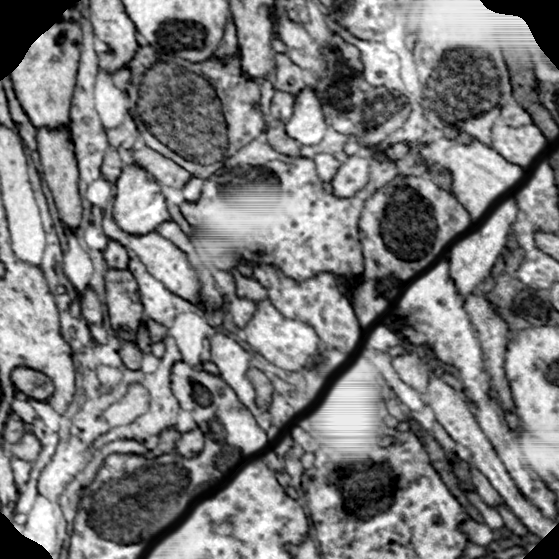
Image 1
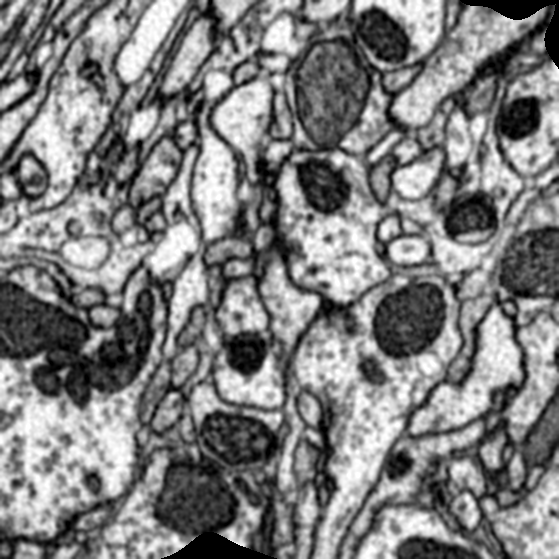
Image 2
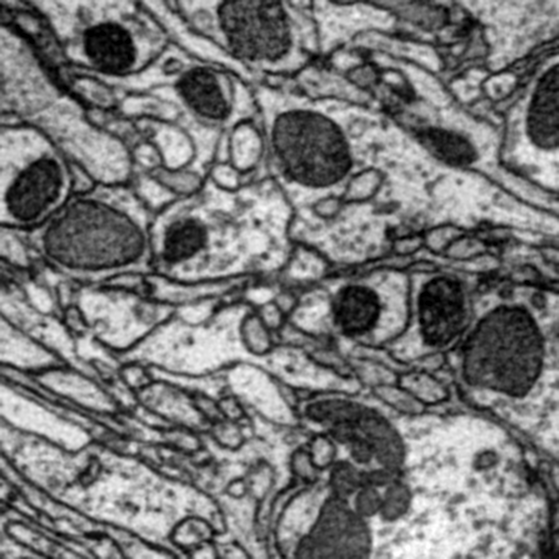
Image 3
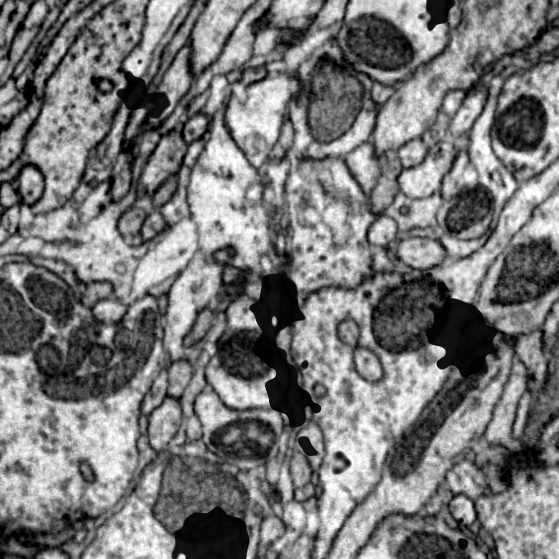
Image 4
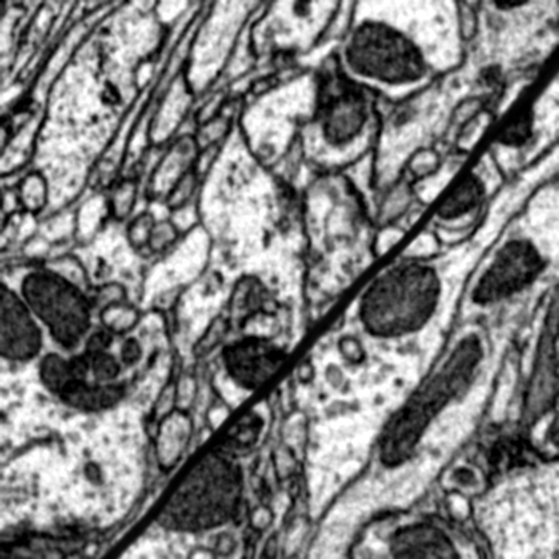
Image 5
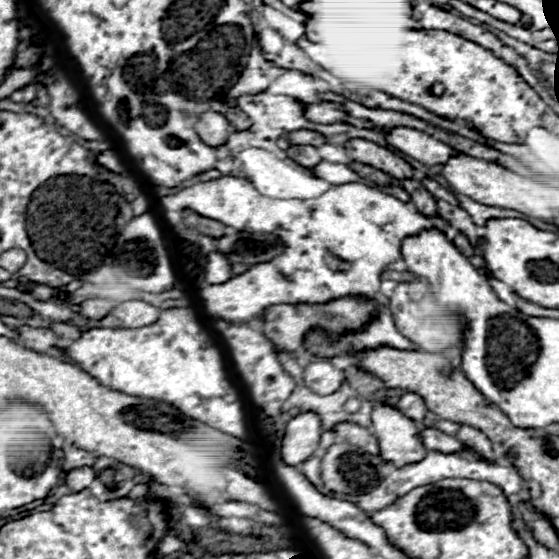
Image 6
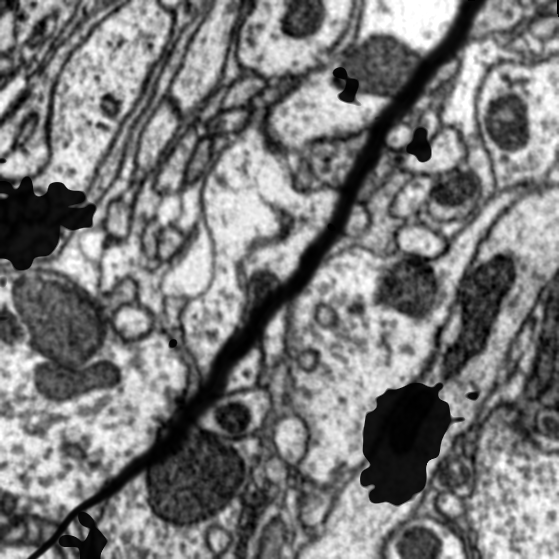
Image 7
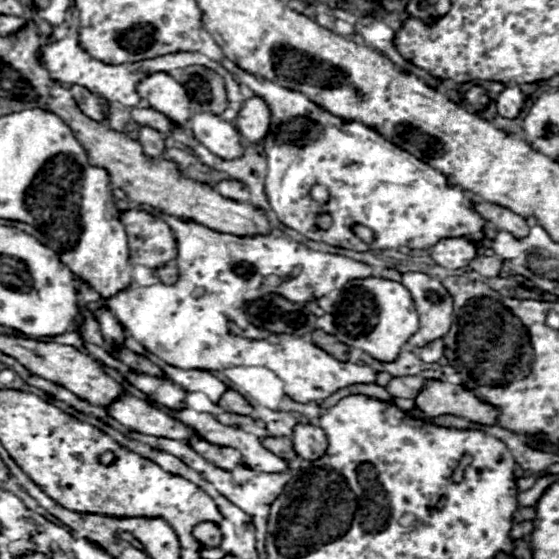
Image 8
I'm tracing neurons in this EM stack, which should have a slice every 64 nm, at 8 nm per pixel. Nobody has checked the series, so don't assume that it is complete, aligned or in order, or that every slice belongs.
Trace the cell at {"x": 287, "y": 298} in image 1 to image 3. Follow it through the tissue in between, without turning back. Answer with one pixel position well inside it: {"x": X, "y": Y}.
{"x": 306, "y": 267}

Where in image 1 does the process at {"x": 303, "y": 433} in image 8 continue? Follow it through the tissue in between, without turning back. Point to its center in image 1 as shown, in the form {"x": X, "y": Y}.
{"x": 189, "y": 446}

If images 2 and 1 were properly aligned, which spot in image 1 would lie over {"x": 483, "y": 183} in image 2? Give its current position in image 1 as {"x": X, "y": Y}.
{"x": 363, "y": 76}

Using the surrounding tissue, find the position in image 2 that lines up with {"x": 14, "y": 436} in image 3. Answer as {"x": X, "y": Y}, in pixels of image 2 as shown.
{"x": 136, "y": 7}

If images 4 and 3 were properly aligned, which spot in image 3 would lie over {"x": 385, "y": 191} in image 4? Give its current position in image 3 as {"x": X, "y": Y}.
{"x": 186, "y": 178}

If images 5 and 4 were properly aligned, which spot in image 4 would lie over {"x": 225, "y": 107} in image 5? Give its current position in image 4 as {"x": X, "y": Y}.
{"x": 217, "y": 100}

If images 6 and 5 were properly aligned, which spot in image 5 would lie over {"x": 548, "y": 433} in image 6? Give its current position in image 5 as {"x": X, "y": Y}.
{"x": 472, "y": 36}

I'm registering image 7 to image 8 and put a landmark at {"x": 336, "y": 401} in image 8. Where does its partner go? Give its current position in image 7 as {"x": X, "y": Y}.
{"x": 179, "y": 353}

